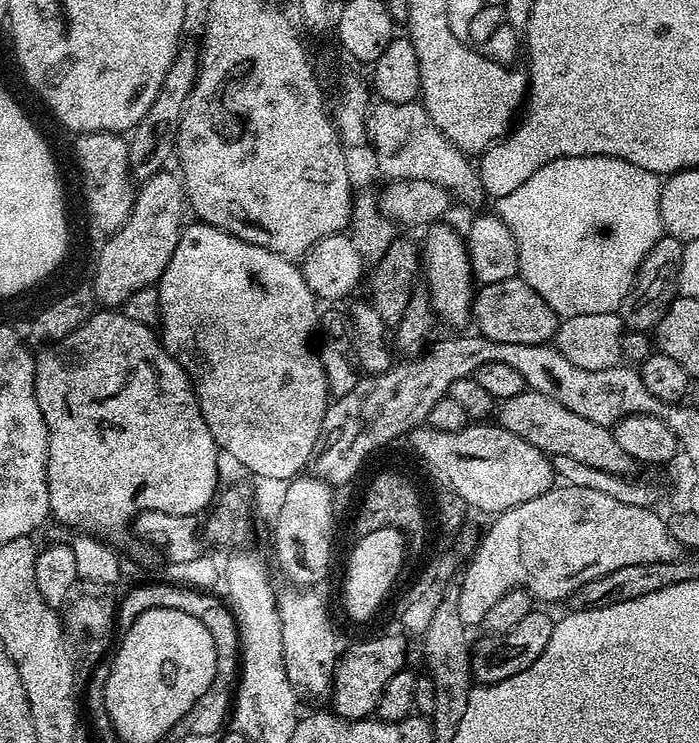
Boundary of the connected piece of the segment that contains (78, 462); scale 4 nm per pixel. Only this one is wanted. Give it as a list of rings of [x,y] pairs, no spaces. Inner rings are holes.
[[[100,310],[95,314],[89,315],[88,321],[78,330],[74,330],[66,338],[57,340],[45,347],[41,356],[35,357],[36,361],[36,401],[42,410],[42,418],[44,425],[48,431],[48,510],[51,519],[57,520],[60,524],[65,524],[68,528],[81,528],[79,531],[84,534],[99,534],[101,537],[108,538],[111,532],[120,532],[124,527],[131,525],[135,521],[136,516],[142,511],[164,511],[170,515],[192,515],[200,514],[204,507],[207,509],[213,503],[214,497],[217,495],[216,488],[216,452],[218,453],[218,445],[216,439],[210,434],[210,430],[206,426],[204,416],[200,413],[200,401],[196,399],[193,381],[190,379],[184,368],[173,358],[164,347],[163,343],[152,333],[153,329],[147,324],[139,324],[138,322],[130,322],[130,318],[126,318],[123,311],[120,310]]]

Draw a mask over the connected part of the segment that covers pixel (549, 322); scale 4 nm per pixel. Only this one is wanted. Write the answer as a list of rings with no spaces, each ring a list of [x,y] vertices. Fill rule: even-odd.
[[[520,276],[481,285],[473,297],[472,316],[481,335],[498,342],[513,342],[519,345],[549,343],[558,332],[562,321],[556,311]]]

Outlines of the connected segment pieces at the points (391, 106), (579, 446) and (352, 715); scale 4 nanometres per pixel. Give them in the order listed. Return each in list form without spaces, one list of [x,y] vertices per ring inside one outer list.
[[[377,101],[368,111],[365,120],[365,135],[369,145],[372,144],[376,154],[376,160],[382,173],[390,180],[414,180],[428,181],[434,185],[440,185],[449,192],[449,195],[458,203],[468,208],[480,207],[488,195],[482,186],[480,173],[472,164],[467,153],[461,151],[455,144],[449,142],[436,126],[434,126],[428,111],[421,103],[386,103]]]
[[[526,390],[503,401],[497,409],[496,420],[501,427],[520,435],[549,457],[574,458],[574,462],[582,462],[582,466],[625,478],[631,477],[632,471],[638,468],[638,462],[630,458],[630,454],[618,446],[618,442],[614,442],[612,428],[598,426],[598,422],[590,422],[586,418],[578,418],[578,414],[566,410],[541,392]]]
[[[376,636],[356,644],[348,653],[339,657],[336,678],[330,693],[335,715],[345,720],[363,720],[376,711],[376,703],[390,678],[405,667],[404,640],[400,636]]]

